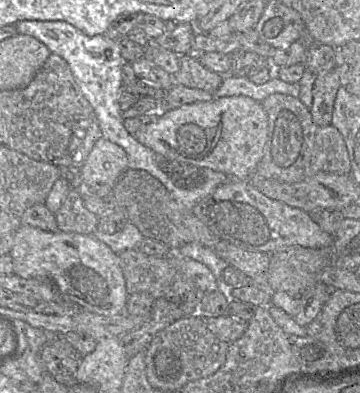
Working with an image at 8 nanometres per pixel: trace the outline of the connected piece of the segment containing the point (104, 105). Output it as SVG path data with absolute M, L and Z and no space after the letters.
M24 20L16 23L18 34L33 36L53 54L62 57L69 64L73 76L81 92L89 101L97 116L105 138L122 147L128 158L128 168L143 169L159 179L169 190L172 196L185 207L192 209L201 199L215 191L217 187L229 181L230 178L223 172L212 169L203 169L205 182L194 188L179 188L173 184L169 176L158 166L158 155L149 147L141 144L134 135L129 133L124 126L124 118L119 109L119 98L123 93L122 69L127 61L121 55L119 42L100 34L88 36L73 25L64 21L36 21Z

